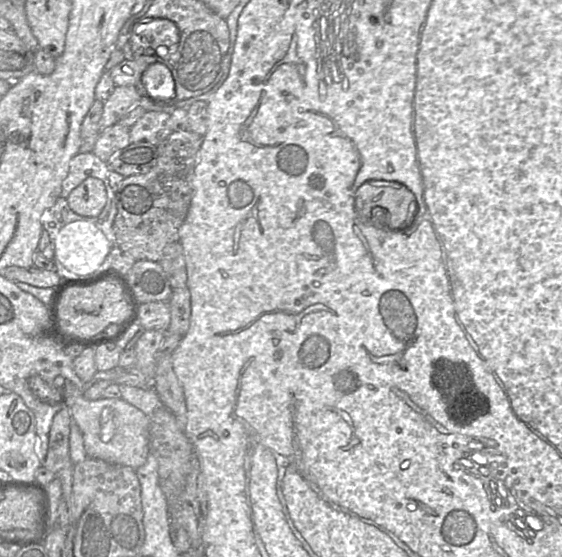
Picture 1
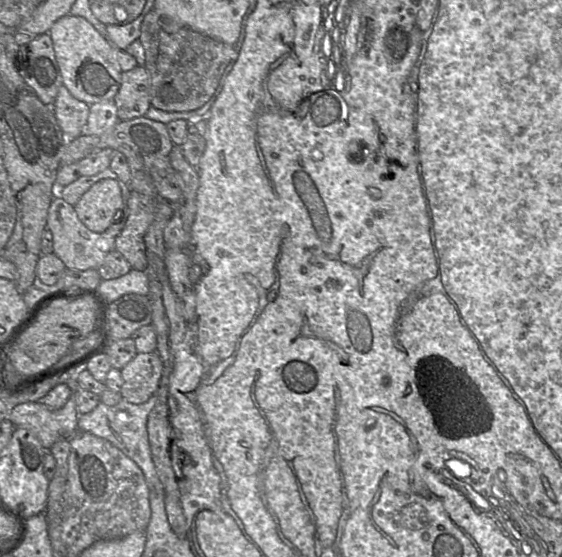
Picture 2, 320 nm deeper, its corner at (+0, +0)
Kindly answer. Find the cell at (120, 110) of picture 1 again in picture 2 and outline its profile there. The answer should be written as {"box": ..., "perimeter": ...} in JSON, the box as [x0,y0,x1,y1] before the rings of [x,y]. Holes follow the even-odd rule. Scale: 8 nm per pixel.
{"box":[113,66,151,120],"perimeter":[[[144,66],[122,72],[121,83],[113,101],[119,120],[144,117],[151,106],[149,101],[150,76]]]}

